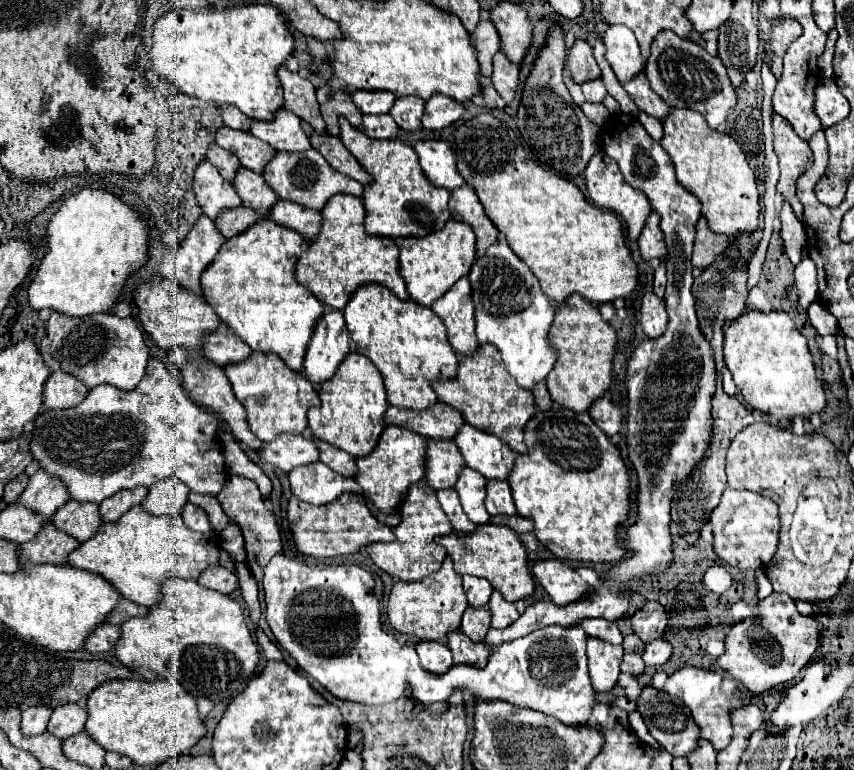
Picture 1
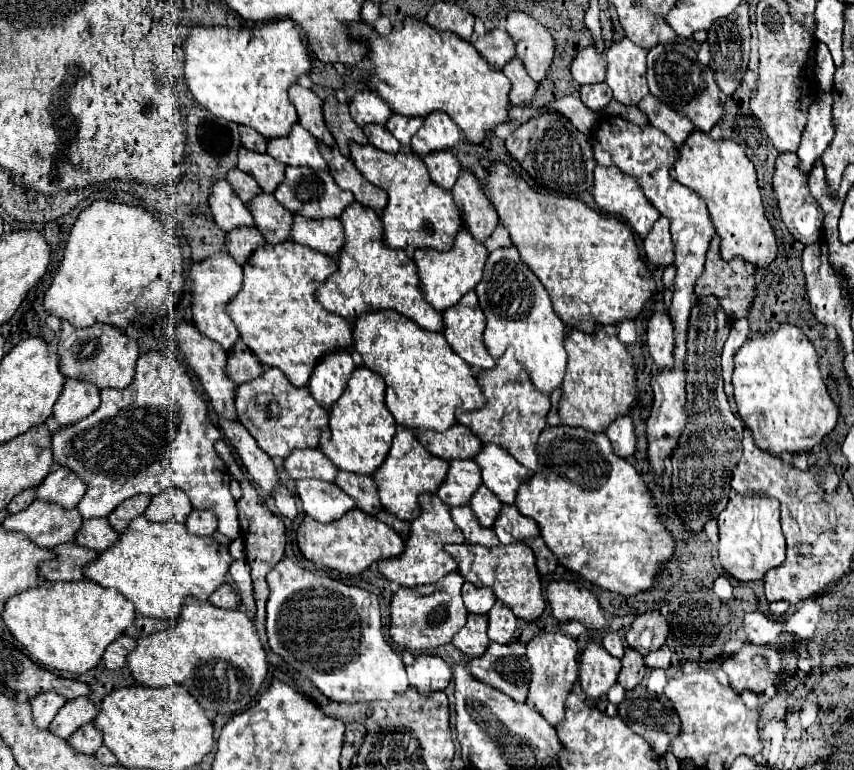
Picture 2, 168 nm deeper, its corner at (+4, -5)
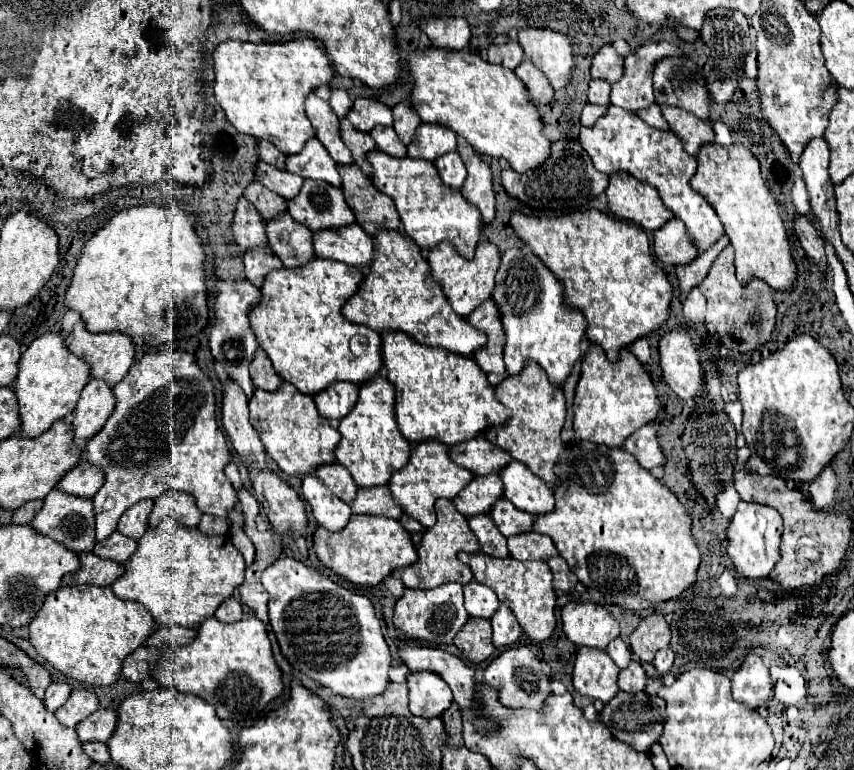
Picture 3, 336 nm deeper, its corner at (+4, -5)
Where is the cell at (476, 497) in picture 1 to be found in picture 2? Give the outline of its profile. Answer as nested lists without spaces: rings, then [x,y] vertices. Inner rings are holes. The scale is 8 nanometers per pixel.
[[[484,484],[472,494],[470,504],[468,504],[474,512],[474,516],[478,518],[480,526],[484,528],[492,528],[492,522],[496,520],[496,514],[500,512],[502,502],[496,498],[496,494],[492,494]]]

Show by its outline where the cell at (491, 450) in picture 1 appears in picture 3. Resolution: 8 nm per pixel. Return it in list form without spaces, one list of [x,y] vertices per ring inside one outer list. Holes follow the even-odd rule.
[[[510,462],[500,478],[506,488],[506,498],[520,510],[530,514],[548,514],[554,510],[554,488],[532,474],[522,462]]]

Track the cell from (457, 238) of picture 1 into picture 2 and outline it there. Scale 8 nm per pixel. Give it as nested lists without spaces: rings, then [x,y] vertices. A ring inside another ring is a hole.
[[[460,230],[454,238],[452,248],[446,252],[418,248],[414,252],[414,264],[418,270],[422,296],[438,312],[446,310],[446,306],[454,306],[460,300],[460,296],[464,296],[468,290],[472,290],[476,286],[476,282],[480,282],[480,274],[482,274],[486,258],[488,258],[486,246],[476,242],[468,230]]]

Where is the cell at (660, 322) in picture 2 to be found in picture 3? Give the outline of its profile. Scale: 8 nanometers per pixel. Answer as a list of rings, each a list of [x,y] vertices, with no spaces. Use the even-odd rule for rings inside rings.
[[[686,330],[668,332],[658,346],[660,366],[668,386],[684,400],[692,402],[706,394],[704,368],[692,338]]]

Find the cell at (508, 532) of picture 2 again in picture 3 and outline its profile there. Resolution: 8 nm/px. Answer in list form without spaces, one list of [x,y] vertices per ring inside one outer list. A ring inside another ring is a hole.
[[[536,532],[510,536],[508,548],[510,548],[510,556],[516,558],[516,560],[522,560],[522,562],[526,562],[526,560],[546,562],[548,558],[558,556],[558,550],[556,550],[552,538],[536,534]]]

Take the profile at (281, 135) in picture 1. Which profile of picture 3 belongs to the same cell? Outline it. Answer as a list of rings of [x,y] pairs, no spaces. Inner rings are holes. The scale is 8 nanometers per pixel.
[[[310,138],[300,154],[286,158],[286,170],[298,174],[302,178],[322,180],[336,188],[342,188],[342,178],[338,174],[336,162],[328,154],[328,150],[320,144],[318,138]]]

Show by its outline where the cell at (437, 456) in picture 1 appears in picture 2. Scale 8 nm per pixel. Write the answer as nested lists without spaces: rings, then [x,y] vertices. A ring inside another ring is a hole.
[[[450,460],[444,482],[436,490],[438,498],[448,506],[464,506],[472,496],[472,490],[480,486],[480,468],[474,460]]]

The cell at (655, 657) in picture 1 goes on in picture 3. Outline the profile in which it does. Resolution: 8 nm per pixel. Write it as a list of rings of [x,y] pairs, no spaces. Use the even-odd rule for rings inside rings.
[[[668,648],[668,650],[660,650],[658,654],[656,654],[656,658],[654,658],[654,662],[652,662],[654,666],[656,666],[656,670],[658,672],[668,672],[670,668],[672,668],[672,664],[674,664],[674,652]]]

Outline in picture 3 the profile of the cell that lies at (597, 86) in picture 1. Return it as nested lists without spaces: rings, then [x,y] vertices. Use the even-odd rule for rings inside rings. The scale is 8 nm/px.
[[[592,80],[588,90],[588,100],[592,104],[608,106],[610,104],[610,84],[606,80]]]

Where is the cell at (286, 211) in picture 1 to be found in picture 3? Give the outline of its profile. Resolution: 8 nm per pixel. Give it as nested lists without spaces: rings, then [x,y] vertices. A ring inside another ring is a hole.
[[[358,224],[352,226],[344,226],[344,230],[326,230],[324,234],[314,234],[314,250],[318,258],[328,258],[328,260],[336,260],[336,262],[344,262],[344,264],[352,264],[352,266],[368,266],[368,262],[374,262],[374,244],[372,238],[368,234],[364,234],[364,230],[360,230]]]

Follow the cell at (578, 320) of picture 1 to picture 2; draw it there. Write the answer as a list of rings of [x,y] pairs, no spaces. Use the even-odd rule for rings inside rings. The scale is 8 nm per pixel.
[[[596,326],[592,334],[578,328],[570,330],[566,334],[564,348],[568,352],[568,366],[562,382],[558,414],[568,426],[582,426],[592,432],[604,432],[608,422],[612,422],[616,416],[628,414],[636,402],[636,376],[632,358],[616,334],[608,334],[604,326]]]

